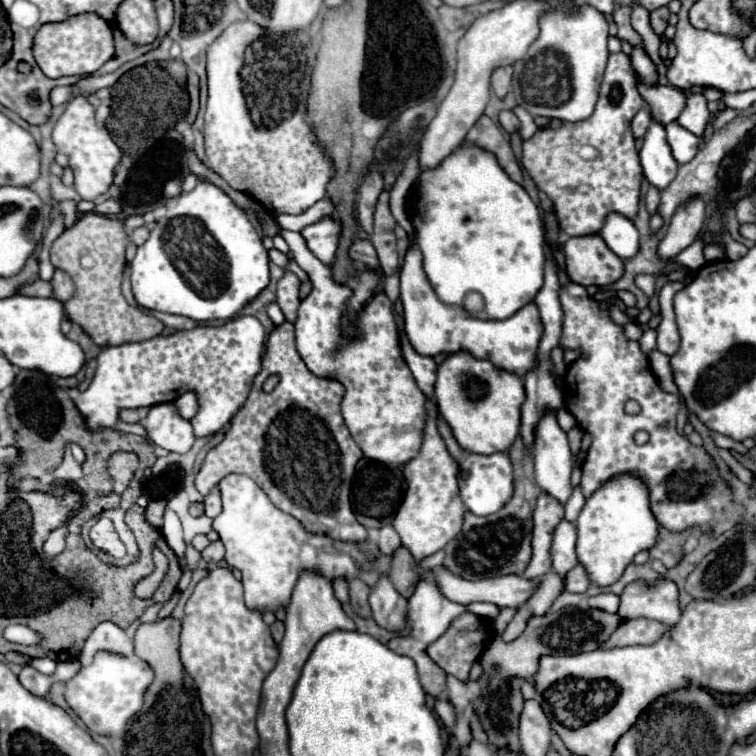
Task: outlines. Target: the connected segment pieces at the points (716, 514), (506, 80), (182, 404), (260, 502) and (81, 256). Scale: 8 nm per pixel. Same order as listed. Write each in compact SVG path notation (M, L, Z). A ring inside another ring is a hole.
M565 284L559 298L563 306L561 348L581 350L581 356L565 374L565 408L575 416L579 428L593 438L581 468L585 496L589 498L605 480L631 470L647 480L651 510L667 530L681 532L689 526L713 526L715 534L721 534L735 526L741 520L741 512L733 508L729 488L721 482L709 454L703 448L695 448L677 432L675 416L679 398L659 388L639 344L625 338L623 328L611 322L609 310L601 310L583 286ZM627 400L639 402L641 412L635 416L625 414ZM639 430L649 432L649 442L643 446L637 446L633 440Z
M513 66L495 68L495 72L491 76L491 88L493 88L493 92L503 98L511 90L511 78L513 78Z
M185 392L185 394L181 394L181 396L175 400L175 406L177 406L179 414L181 414L185 420L191 420L191 418L197 414L197 410L199 410L199 402L197 402L195 392Z
M225 476L219 482L219 492L223 512L213 520L213 530L225 544L225 562L231 568L241 570L245 604L251 610L275 612L277 608L287 608L287 600L291 600L291 588L295 586L299 572L319 572L319 576L327 576L329 580L335 580L335 576L349 580L363 570L371 570L381 554L377 542L371 540L341 542L307 532L299 520L275 508L267 494L249 476Z
M87 212L51 246L51 264L67 272L75 282L75 294L69 302L65 302L65 312L69 320L79 324L97 346L143 342L159 336L165 330L163 322L139 312L135 306L127 304L121 294L125 246L129 240L131 238L125 234L123 222L109 220L95 212Z

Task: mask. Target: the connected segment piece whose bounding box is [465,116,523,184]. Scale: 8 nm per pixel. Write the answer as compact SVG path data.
M481 116L477 120L477 124L469 130L467 138L465 138L469 144L473 146L479 146L491 154L495 154L499 166L507 172L507 176L511 180L515 180L517 184L521 184L521 168L511 152L511 146L509 146L509 140L501 134L501 130L491 122L491 118L487 116Z

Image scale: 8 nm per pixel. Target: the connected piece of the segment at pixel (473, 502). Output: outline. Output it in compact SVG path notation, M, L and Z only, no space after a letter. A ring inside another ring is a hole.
M467 452L459 464L459 494L463 504L477 516L497 512L513 496L513 464L505 452L489 456Z

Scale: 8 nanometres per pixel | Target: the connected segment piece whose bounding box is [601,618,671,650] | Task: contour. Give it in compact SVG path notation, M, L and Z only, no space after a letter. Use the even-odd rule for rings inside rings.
M635 618L635 620L623 620L619 628L611 634L611 640L607 644L601 644L603 650L619 648L619 646L635 646L635 644L651 644L657 642L663 632L671 630L669 626L657 622L657 620L647 620L647 618Z

